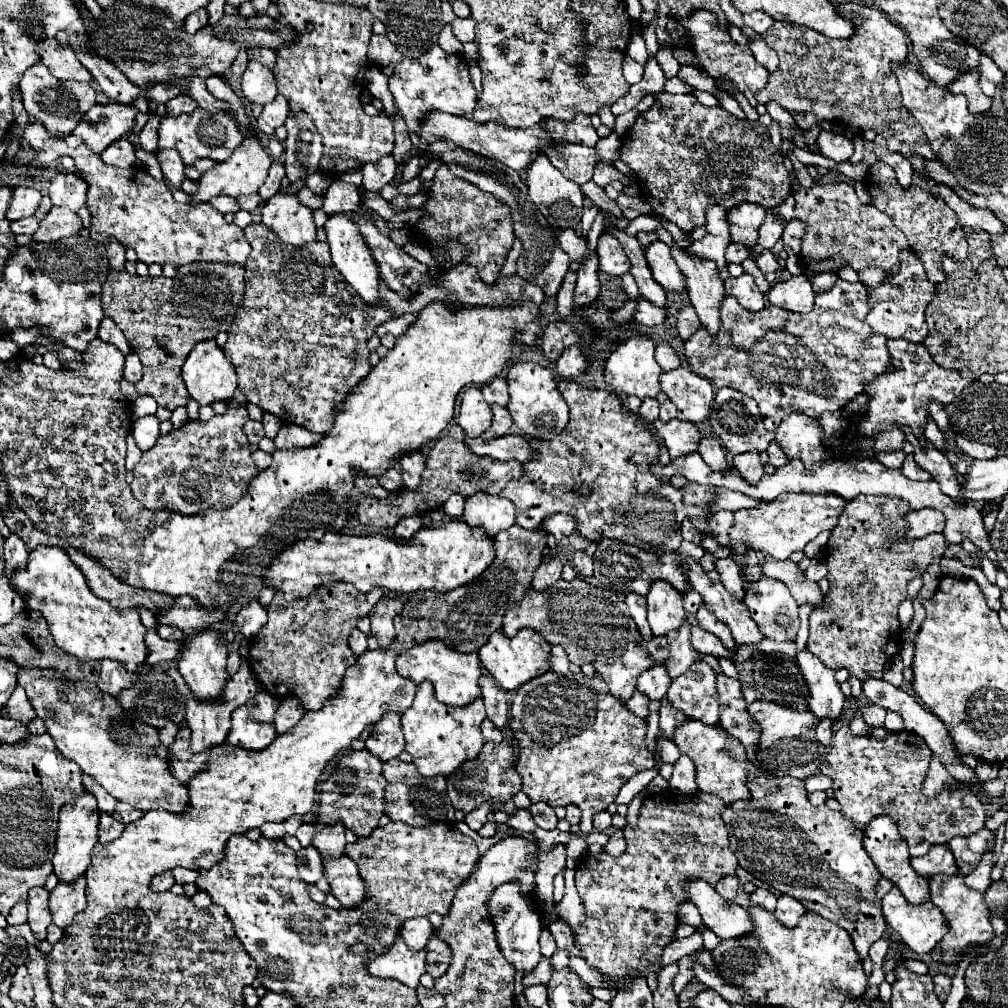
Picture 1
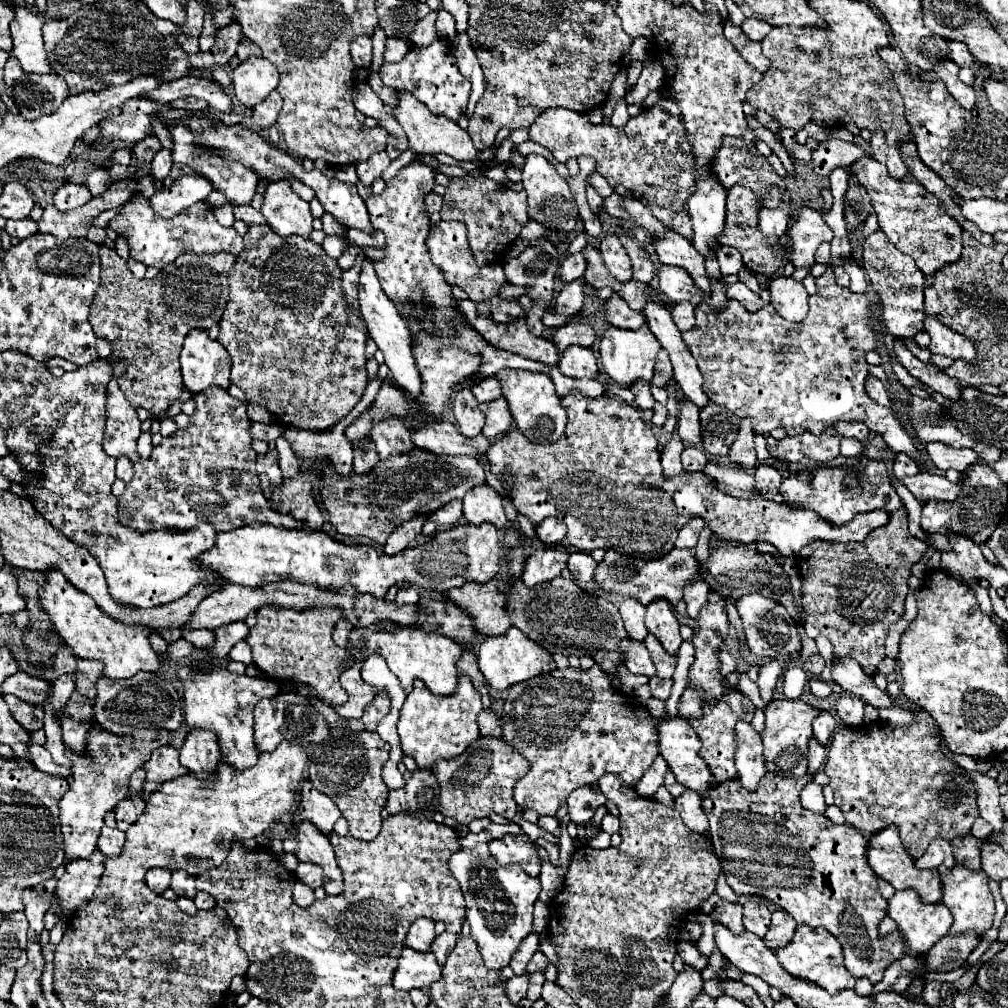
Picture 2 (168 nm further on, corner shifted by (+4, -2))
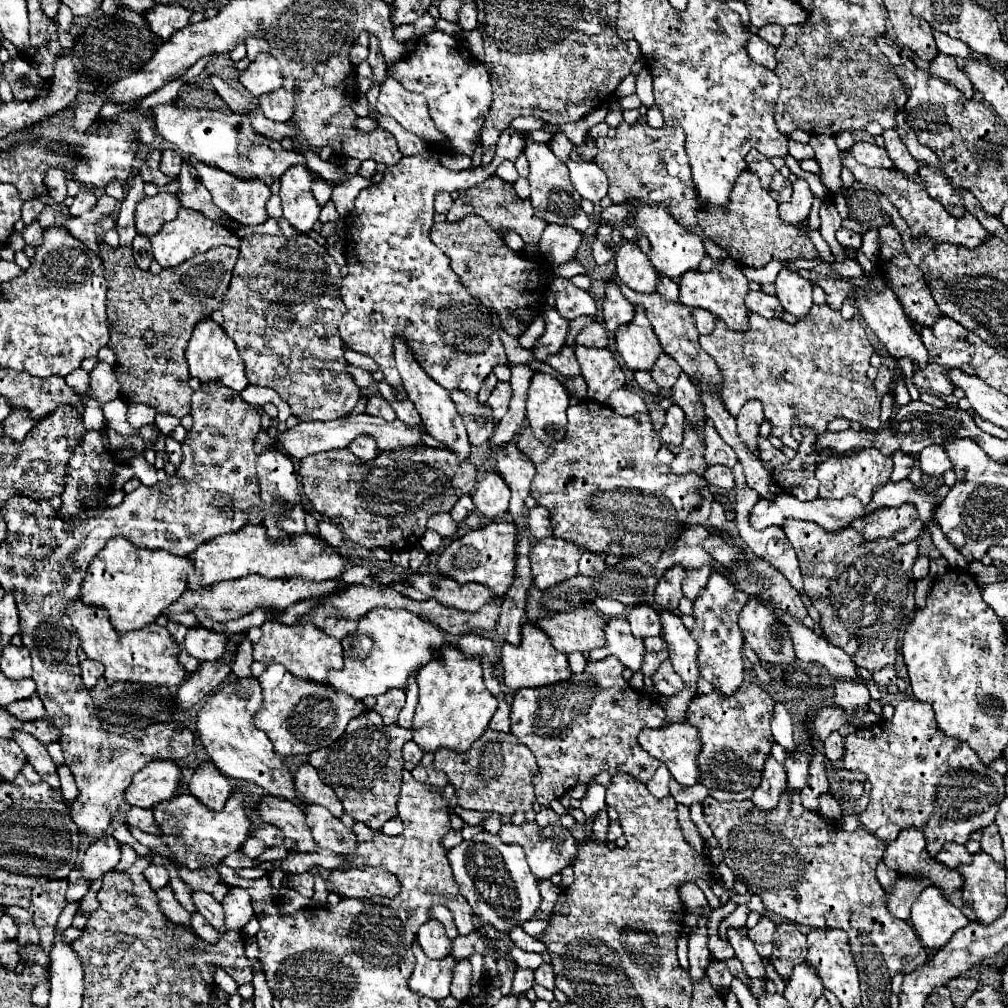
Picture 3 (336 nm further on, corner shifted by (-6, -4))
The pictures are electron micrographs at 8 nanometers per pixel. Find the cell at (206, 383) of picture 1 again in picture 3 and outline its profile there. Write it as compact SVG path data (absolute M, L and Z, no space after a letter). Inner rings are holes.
M205 319L205 321L197 323L197 327L191 335L191 341L187 345L185 357L187 357L187 363L189 363L191 377L197 377L201 383L219 381L219 383L223 383L223 385L227 385L235 391L243 391L249 385L245 371L243 371L243 361L239 357L235 343L225 335L221 325L217 325L213 319Z

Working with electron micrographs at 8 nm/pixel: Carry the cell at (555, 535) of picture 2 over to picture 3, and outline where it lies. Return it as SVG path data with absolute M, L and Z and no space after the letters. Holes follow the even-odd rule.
M535 507L529 511L527 515L527 527L529 527L529 533L541 541L541 539L547 539L553 535L553 525L551 525L551 517L549 517L549 511L545 507Z

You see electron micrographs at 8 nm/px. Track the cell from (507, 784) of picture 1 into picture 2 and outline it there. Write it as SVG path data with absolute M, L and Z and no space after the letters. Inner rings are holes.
M479 737L469 745L459 757L451 761L437 761L431 767L431 773L437 777L441 795L439 795L439 813L455 817L459 823L469 825L473 819L483 819L489 813L503 815L507 821L513 821L517 813L517 803L513 799L515 783L525 777L529 771L529 761L517 753L503 737Z

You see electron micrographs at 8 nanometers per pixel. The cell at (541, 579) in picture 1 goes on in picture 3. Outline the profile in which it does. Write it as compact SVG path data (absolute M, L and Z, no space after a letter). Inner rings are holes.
M559 537L537 541L529 553L533 585L541 591L555 587L557 583L579 575L577 563L581 549Z

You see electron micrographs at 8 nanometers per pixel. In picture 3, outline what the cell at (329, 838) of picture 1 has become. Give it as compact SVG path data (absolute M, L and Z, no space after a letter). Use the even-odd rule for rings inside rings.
M309 763L301 765L295 775L295 793L297 793L299 803L321 805L321 807L329 809L335 817L343 815L343 805L337 799L335 791L319 779L317 771Z

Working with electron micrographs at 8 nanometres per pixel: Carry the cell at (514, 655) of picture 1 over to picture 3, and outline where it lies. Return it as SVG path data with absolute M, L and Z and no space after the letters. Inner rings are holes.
M525 623L521 629L521 643L511 645L503 643L501 647L501 665L503 665L503 683L509 689L523 689L523 687L541 687L553 685L557 681L565 681L571 677L571 669L567 663L567 655L559 653L551 643L549 637L531 623Z

